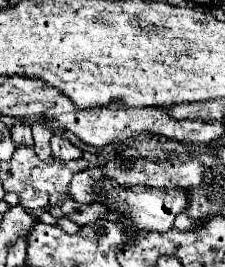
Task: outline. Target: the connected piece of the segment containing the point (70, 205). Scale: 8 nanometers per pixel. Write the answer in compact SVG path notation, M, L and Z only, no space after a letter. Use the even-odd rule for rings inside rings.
M70 198L65 201L62 204L64 205L64 214L68 214L67 216L72 218L74 222L78 222L78 226L90 224L96 218L114 218L114 214L106 214L100 204L86 204L84 206L84 204Z

